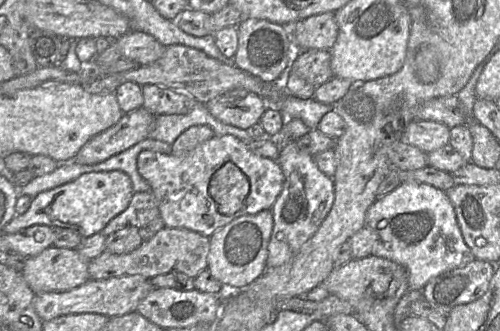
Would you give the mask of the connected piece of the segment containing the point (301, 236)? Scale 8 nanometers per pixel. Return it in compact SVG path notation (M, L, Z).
M295 139L281 142L277 158L284 174L282 191L273 204L273 229L268 243L267 268L278 267L288 262L301 246L318 230L332 208L334 180L317 167L312 155L301 151Z

